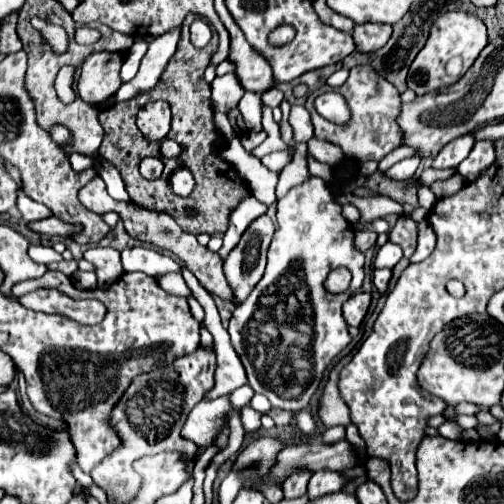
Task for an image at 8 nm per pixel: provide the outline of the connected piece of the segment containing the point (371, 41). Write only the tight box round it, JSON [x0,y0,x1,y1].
[353,23,391,53]

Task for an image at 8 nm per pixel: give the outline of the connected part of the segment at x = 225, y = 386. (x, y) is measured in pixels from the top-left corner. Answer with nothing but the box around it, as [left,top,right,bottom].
[183,269,247,399]

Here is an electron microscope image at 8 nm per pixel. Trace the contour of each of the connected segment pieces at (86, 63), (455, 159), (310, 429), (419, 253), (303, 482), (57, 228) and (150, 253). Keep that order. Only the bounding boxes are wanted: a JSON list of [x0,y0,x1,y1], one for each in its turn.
[[77,53,124,103],[433,135,475,169],[295,411,319,433],[411,219,437,263],[283,469,311,499],[27,217,81,237],[121,247,181,277]]

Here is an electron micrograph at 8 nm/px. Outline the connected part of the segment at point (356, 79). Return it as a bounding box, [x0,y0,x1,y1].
[307,65,401,163]

